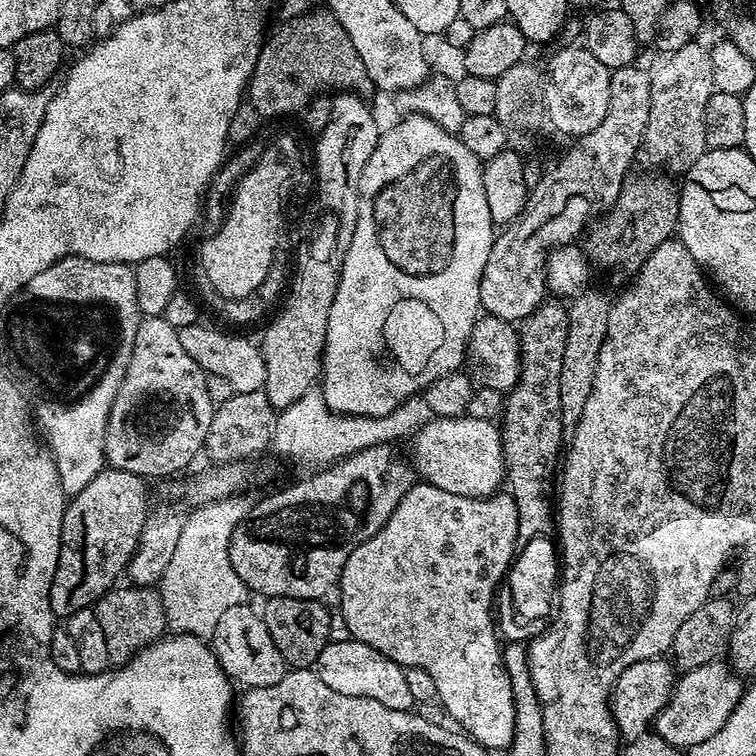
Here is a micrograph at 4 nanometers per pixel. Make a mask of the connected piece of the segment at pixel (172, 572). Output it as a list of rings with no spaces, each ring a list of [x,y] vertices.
[[[237,494],[225,500],[208,500],[201,508],[187,513],[170,566],[166,567],[158,583],[164,623],[173,633],[211,637],[218,618],[230,606],[245,603],[246,589],[242,578],[238,578],[234,566],[230,566],[230,538],[238,522],[248,516],[249,507],[250,500],[244,494]]]

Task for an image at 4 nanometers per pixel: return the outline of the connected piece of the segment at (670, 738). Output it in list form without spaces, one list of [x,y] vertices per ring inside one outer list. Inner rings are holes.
[[[715,662],[689,668],[677,679],[676,688],[654,721],[654,731],[675,748],[690,750],[706,738],[714,738],[744,697],[746,684],[727,663]],[[684,675],[684,676],[683,676]],[[740,679],[740,680],[739,680]]]

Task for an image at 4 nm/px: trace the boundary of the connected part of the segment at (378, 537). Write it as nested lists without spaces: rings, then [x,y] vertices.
[[[417,482],[400,502],[386,526],[374,534],[366,542],[362,542],[346,558],[346,566],[340,575],[338,593],[340,592],[340,604],[338,611],[342,618],[346,618],[346,626],[351,639],[365,643],[366,646],[373,647],[374,650],[380,651],[386,658],[392,659],[393,662],[400,665],[401,668],[421,668],[434,678],[436,695],[439,703],[444,703],[444,708],[448,711],[448,716],[453,720],[453,725],[459,726],[471,739],[489,750],[507,750],[512,745],[514,738],[514,698],[510,690],[510,678],[504,669],[504,653],[502,651],[501,641],[496,641],[498,637],[498,628],[494,623],[492,625],[492,606],[494,610],[494,597],[501,587],[502,581],[507,577],[510,567],[510,554],[508,556],[508,544],[515,541],[516,538],[516,508],[515,502],[511,495],[493,494],[483,498],[466,498],[458,494],[446,494],[446,490],[438,490],[434,485],[427,482]]]

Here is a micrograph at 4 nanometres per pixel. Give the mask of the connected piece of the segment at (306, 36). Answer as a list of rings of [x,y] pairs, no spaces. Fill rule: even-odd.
[[[330,10],[320,11],[285,19],[284,25],[273,36],[271,33],[261,46],[256,69],[248,80],[246,96],[263,118],[303,113],[321,94],[332,94],[337,90],[364,94],[367,88],[373,87],[368,70],[342,22],[338,22]]]

